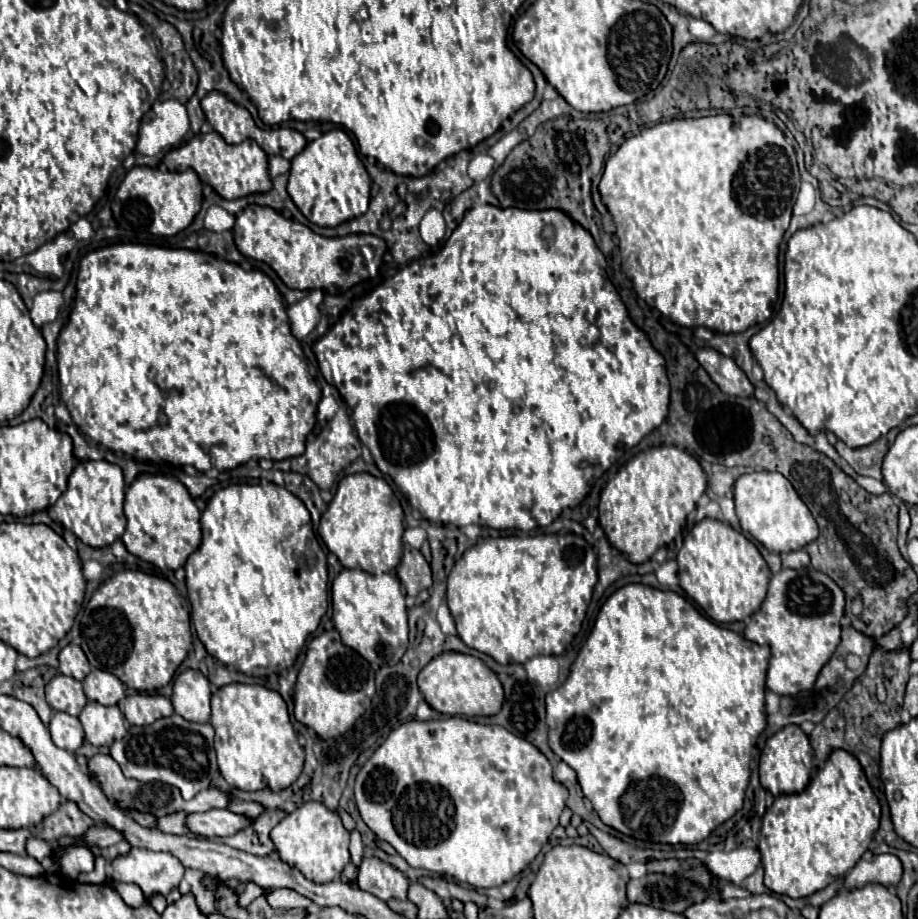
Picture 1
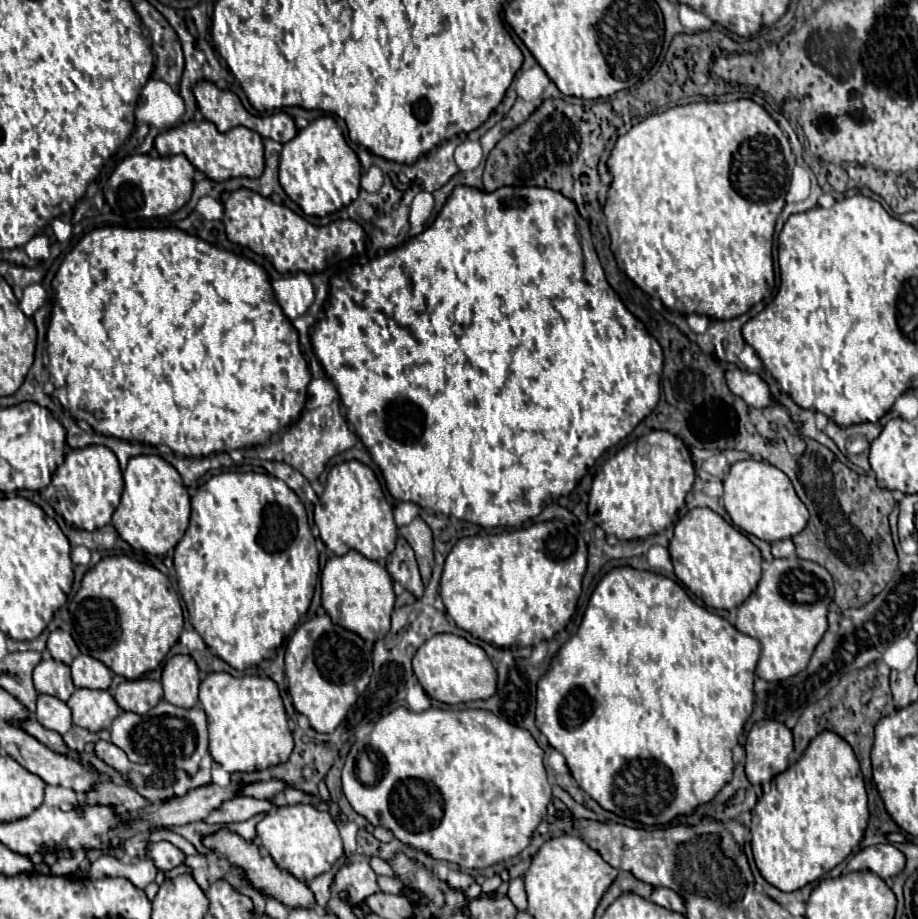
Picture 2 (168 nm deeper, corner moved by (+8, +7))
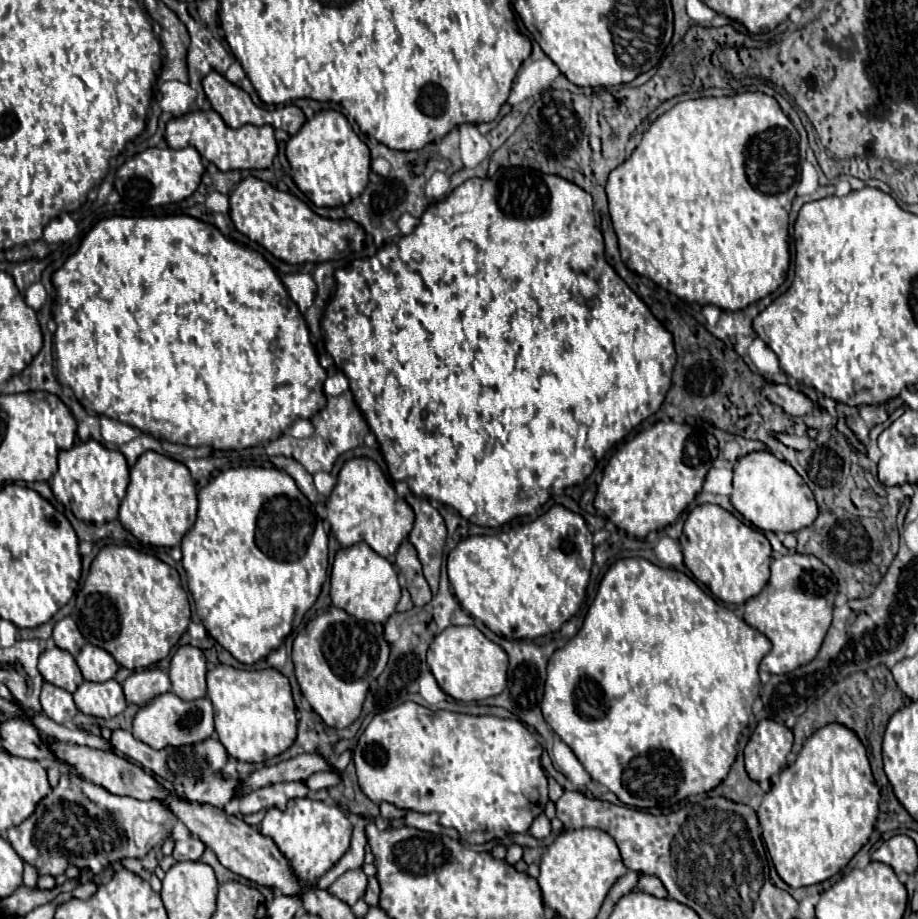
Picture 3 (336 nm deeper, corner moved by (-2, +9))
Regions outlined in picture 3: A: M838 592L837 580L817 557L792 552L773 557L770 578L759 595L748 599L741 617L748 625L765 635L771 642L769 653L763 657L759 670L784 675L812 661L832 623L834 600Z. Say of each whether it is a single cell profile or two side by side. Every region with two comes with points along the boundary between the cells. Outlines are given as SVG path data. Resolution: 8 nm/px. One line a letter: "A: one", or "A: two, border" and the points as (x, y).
A: one

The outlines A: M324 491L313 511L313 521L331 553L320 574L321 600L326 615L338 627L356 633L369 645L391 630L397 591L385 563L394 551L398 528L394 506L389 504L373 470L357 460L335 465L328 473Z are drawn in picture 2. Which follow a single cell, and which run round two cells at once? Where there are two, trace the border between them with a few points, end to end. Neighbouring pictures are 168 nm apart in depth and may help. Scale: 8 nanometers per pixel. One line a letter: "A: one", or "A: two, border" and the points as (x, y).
A: two, border (331, 555), (341, 555), (350, 550), (355, 550), (372, 560), (382, 562)

